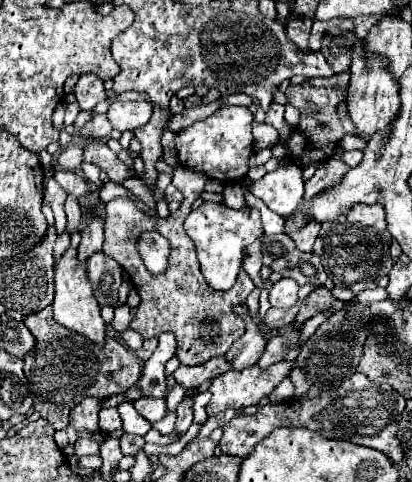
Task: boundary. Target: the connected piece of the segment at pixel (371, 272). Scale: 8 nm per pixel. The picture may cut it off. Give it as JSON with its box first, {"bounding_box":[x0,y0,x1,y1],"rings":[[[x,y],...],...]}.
{"bounding_box":[313,204,393,296],"rings":[[[357,204],[349,212],[341,214],[335,222],[323,222],[319,238],[313,246],[313,252],[321,256],[327,276],[335,282],[335,286],[349,288],[357,296],[365,288],[387,286],[387,274],[383,270],[391,270],[393,260],[389,256],[391,234],[385,222],[385,208],[361,206]]]}

